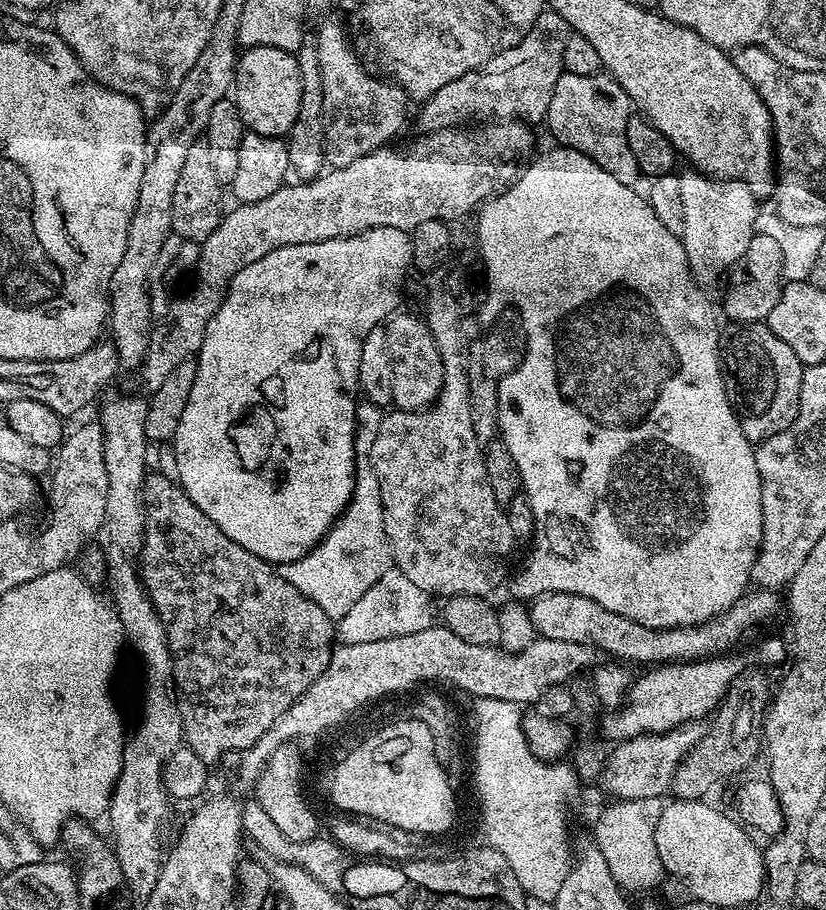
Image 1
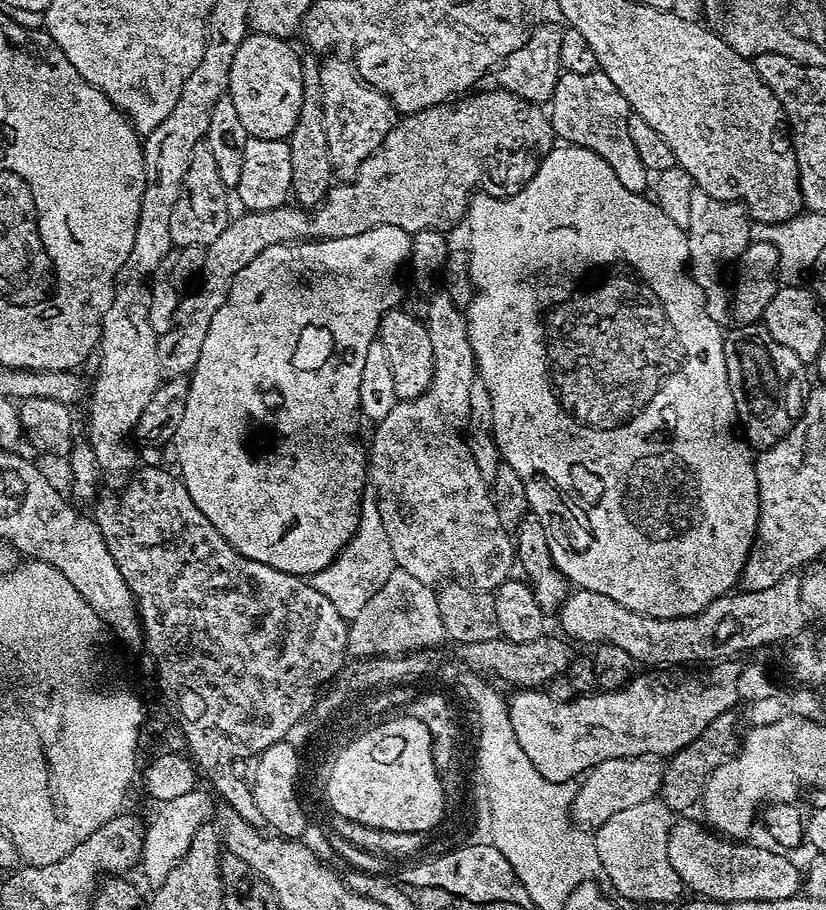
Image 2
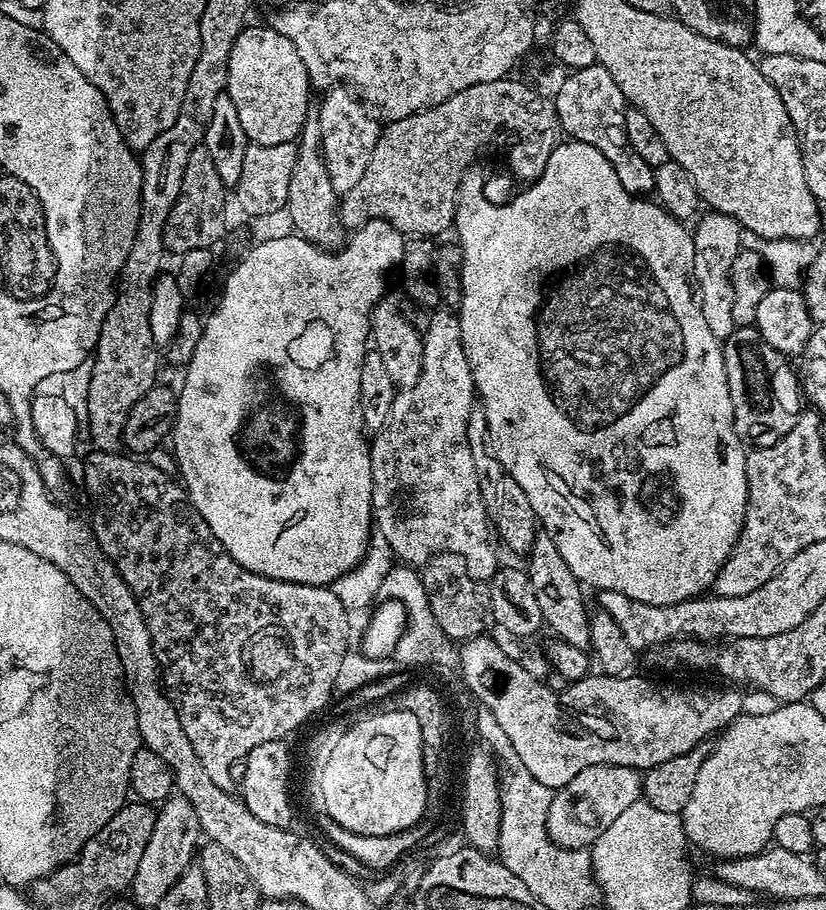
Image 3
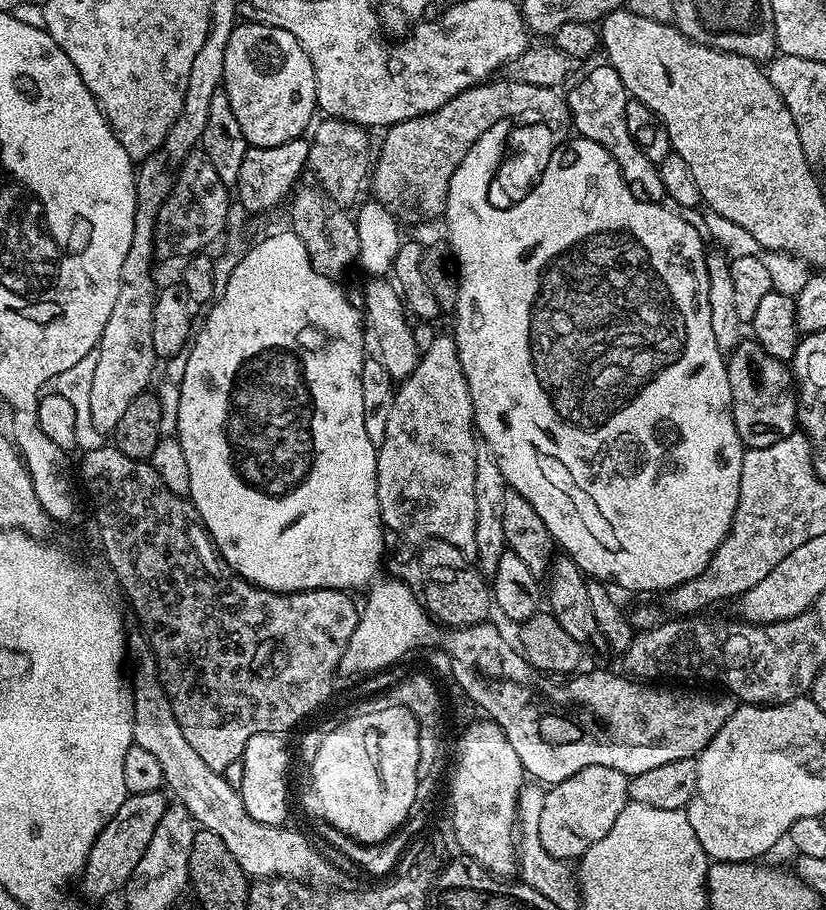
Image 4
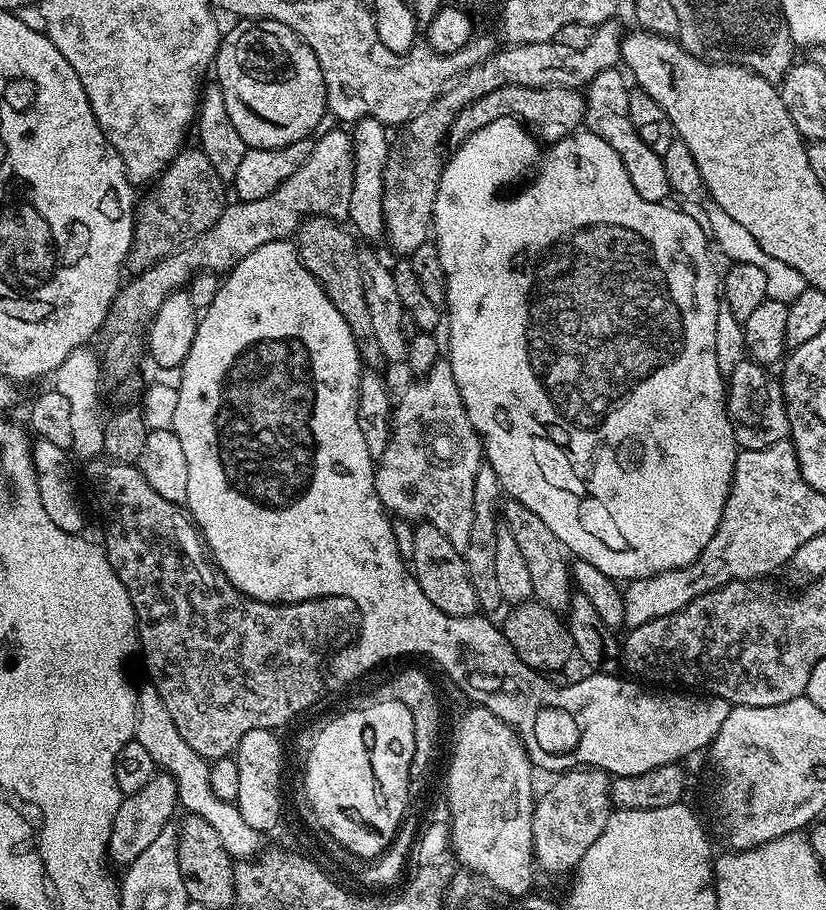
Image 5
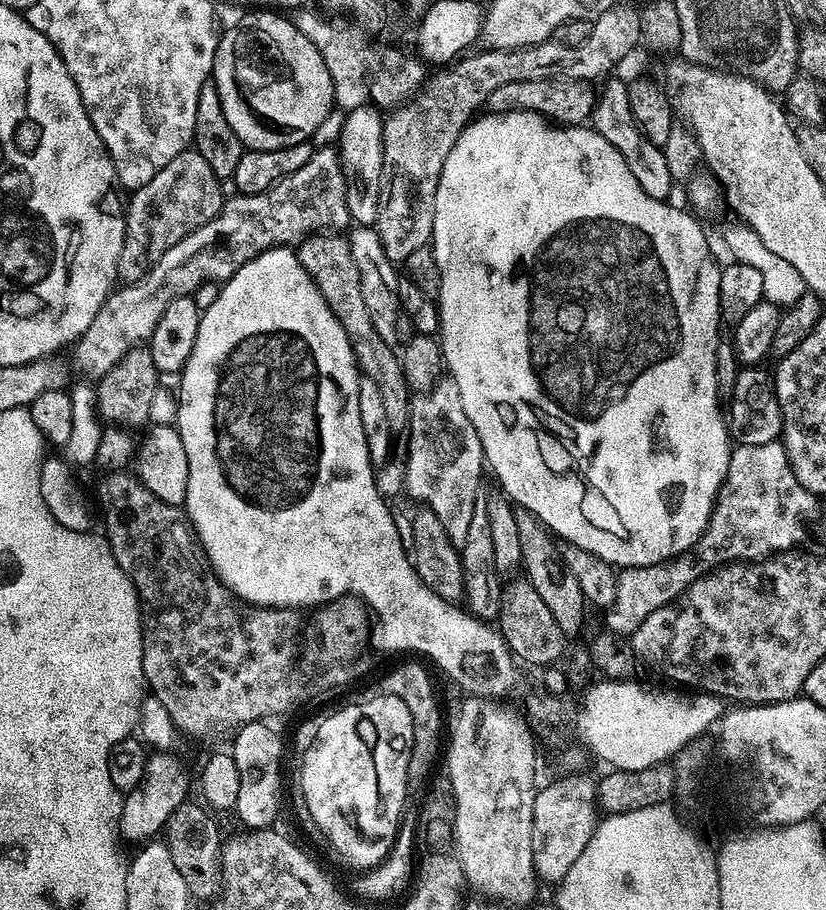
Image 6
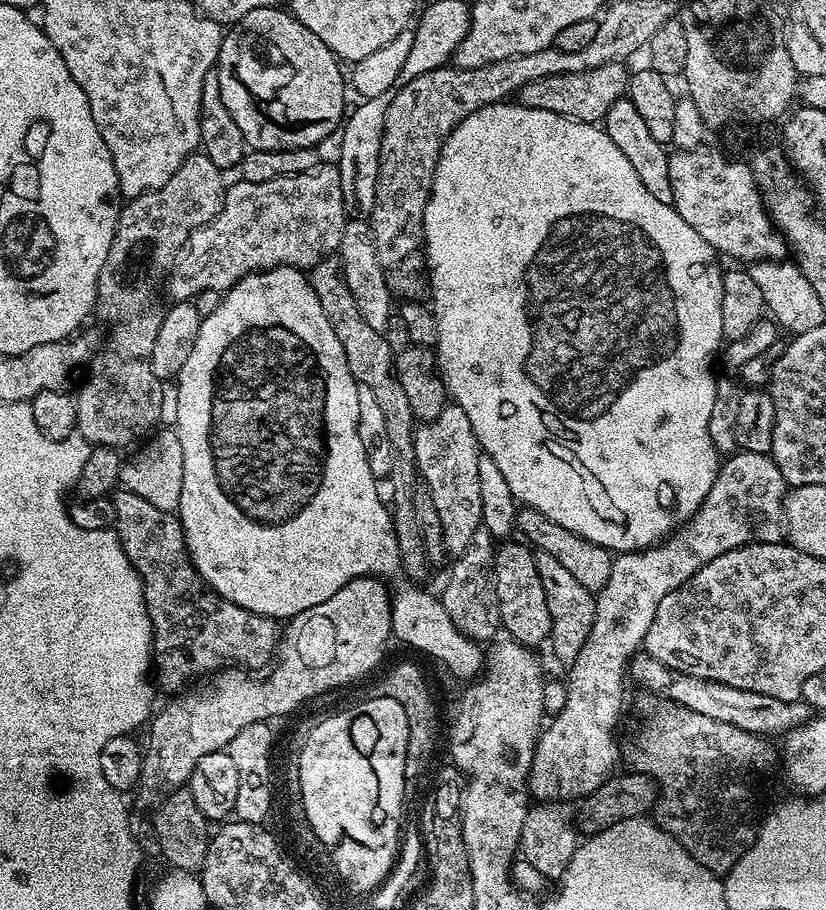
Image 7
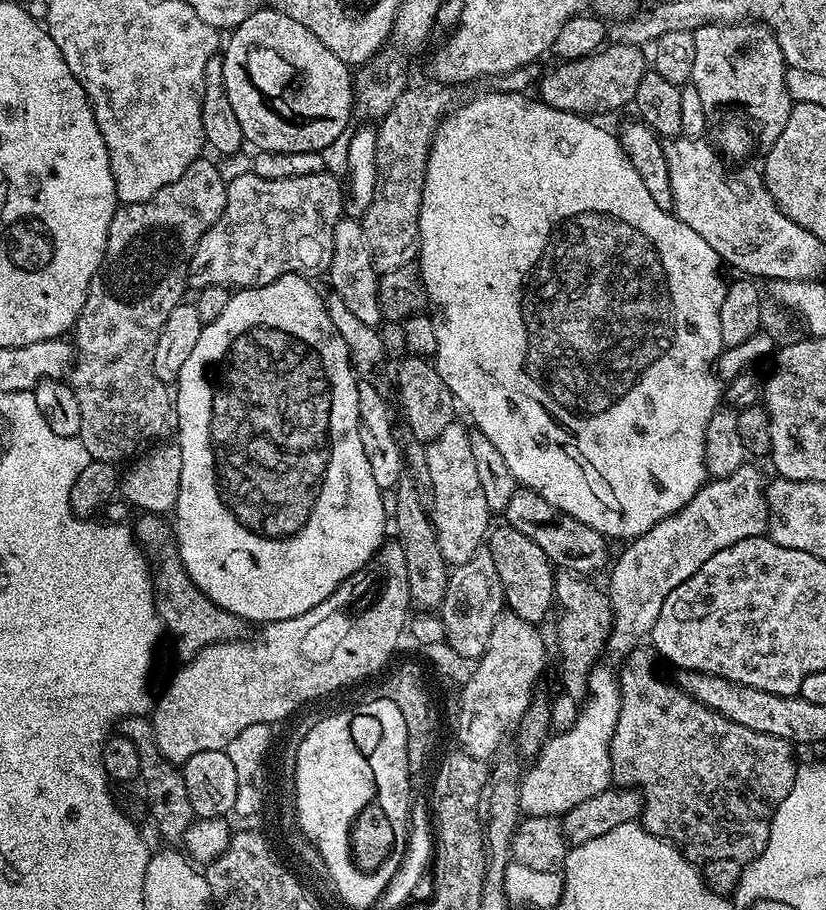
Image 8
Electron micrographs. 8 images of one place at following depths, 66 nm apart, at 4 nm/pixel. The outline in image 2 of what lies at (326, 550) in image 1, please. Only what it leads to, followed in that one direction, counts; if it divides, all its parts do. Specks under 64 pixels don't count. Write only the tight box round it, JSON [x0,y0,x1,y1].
[310,493,396,620]

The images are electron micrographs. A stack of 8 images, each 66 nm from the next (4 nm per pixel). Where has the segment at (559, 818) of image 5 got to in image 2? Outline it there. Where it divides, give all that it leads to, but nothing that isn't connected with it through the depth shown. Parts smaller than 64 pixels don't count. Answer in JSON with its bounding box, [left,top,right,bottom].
[570,756,665,830]

